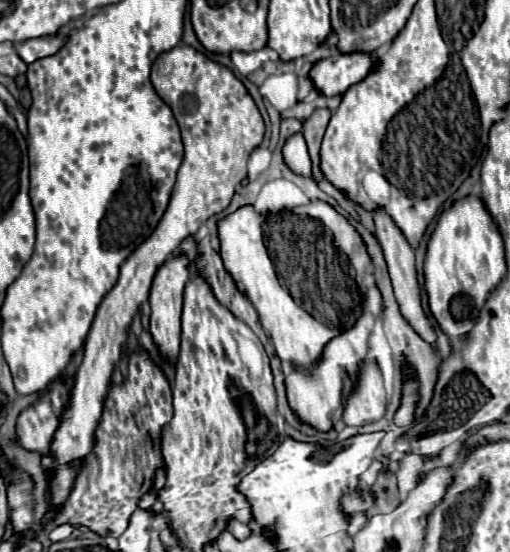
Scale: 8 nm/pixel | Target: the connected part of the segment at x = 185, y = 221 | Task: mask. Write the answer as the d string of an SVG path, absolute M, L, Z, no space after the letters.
M181 43L167 53L161 53L153 63L151 83L155 93L171 107L179 123L185 145L185 157L177 171L171 203L163 219L159 221L159 227L123 263L119 281L101 301L93 325L89 329L83 363L75 373L69 391L69 401L65 403L65 411L61 413L59 427L49 447L53 463L51 477L45 489L47 511L43 523L35 527L37 535L47 523L55 519L57 511L67 501L81 461L95 445L95 429L101 421L103 403L111 387L113 369L125 353L127 331L131 327L131 321L137 315L141 303L145 303L149 297L153 275L173 255L173 251L181 245L185 237L195 235L201 223L205 223L211 215L221 213L229 205L237 185L247 177L249 153L263 141L265 135L263 117L247 87L233 75L229 67L211 61L207 55L199 53L189 45Z

